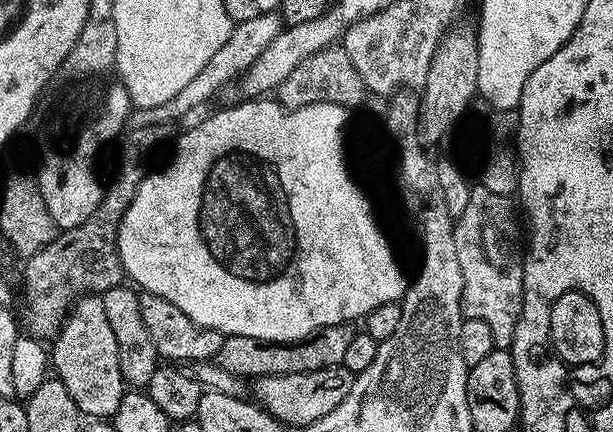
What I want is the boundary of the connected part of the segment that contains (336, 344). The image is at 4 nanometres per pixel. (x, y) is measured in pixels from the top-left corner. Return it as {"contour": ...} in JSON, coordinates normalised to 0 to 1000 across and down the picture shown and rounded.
{"contour":[[[563,743],[522,757],[514,771],[507,771],[504,780],[496,780],[489,789],[465,794],[426,789],[411,785],[405,775],[369,775],[364,778],[352,843],[382,873],[408,873],[406,877],[437,868],[489,868],[509,859],[529,859],[529,850],[556,845],[569,799],[574,796],[579,769],[579,755]]]}

